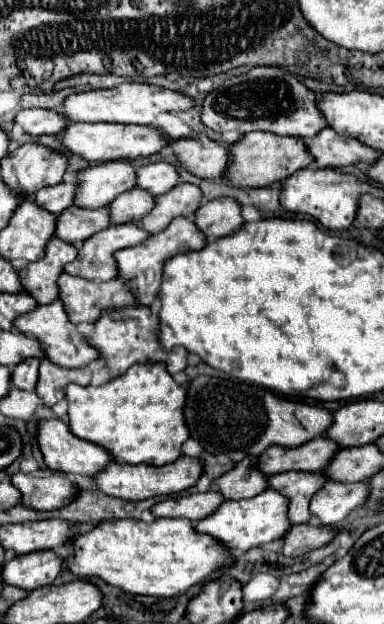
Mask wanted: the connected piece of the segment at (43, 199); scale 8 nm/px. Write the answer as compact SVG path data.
M68 173L64 175L64 182L50 186L50 188L42 188L36 192L36 204L46 208L52 214L60 214L64 208L74 204L74 196L78 192L78 182L76 180L77 173Z

